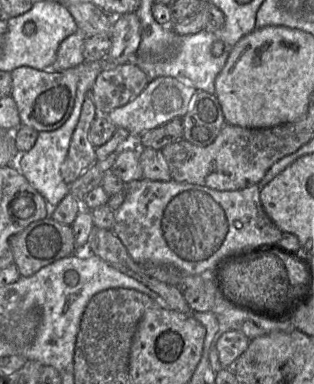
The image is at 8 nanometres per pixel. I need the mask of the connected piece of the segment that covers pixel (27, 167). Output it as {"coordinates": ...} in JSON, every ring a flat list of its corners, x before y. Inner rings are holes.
{"coordinates":[[85,62,85,69,81,75,76,91,74,108,68,120,58,129,39,132,34,146,27,152,20,153,16,160,16,167,28,182,43,196,49,206,55,207,69,193,67,184,61,175,61,166,67,156,72,134,78,123,85,95,92,90,94,82,102,70,102,62]]}

